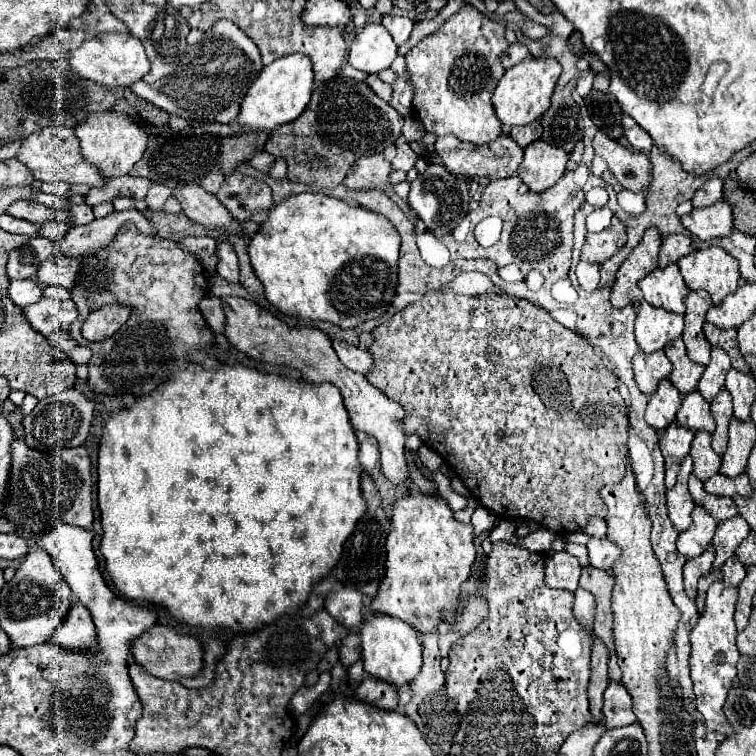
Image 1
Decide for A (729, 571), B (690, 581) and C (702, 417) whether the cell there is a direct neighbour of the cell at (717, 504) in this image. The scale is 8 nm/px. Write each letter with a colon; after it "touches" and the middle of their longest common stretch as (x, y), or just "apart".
A: apart
B: apart
C: apart

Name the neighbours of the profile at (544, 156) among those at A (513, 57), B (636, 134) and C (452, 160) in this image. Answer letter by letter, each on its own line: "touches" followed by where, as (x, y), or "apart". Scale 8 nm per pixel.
A: apart
B: apart
C: touches (520, 162)

